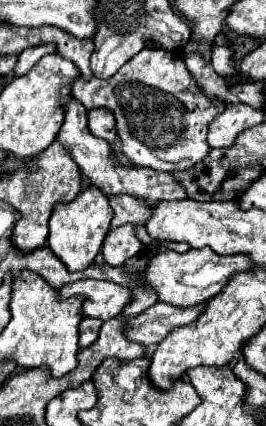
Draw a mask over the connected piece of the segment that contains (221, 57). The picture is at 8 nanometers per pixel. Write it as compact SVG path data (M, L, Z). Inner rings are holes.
M213 44L211 63L216 73L223 77L236 74L236 63L233 59L233 53L223 44Z

